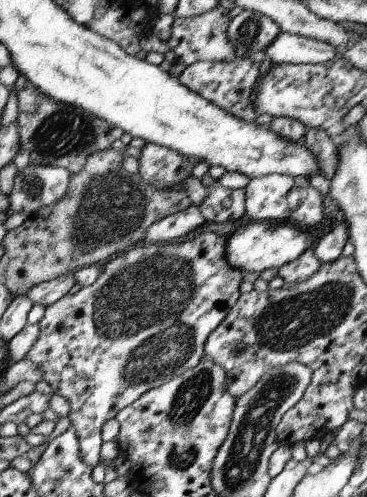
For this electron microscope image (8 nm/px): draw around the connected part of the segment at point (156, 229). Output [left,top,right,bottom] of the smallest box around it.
[142,206,206,242]

